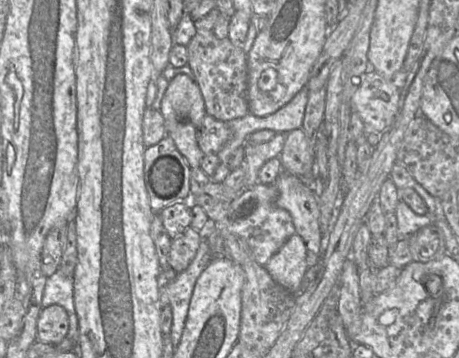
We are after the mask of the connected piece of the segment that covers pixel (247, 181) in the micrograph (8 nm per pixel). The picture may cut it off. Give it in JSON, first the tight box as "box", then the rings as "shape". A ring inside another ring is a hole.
{"box":[244,133,288,189],"shape":[[[276,133],[268,142],[261,144],[245,144],[244,153],[247,170],[244,179],[244,189],[249,189],[259,182],[259,171],[270,159],[279,157],[286,142],[288,133]]]}

